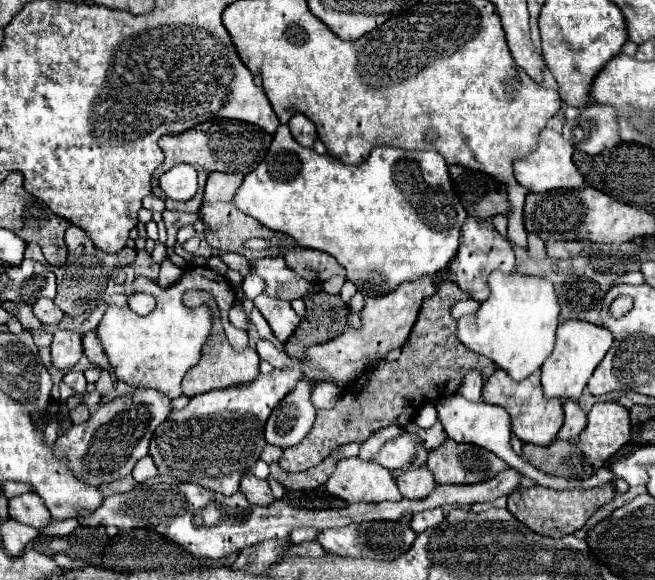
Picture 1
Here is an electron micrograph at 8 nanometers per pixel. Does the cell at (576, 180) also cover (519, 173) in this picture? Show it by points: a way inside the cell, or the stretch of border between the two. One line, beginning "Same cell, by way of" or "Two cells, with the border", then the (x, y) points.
Same cell, by way of (546, 169)

